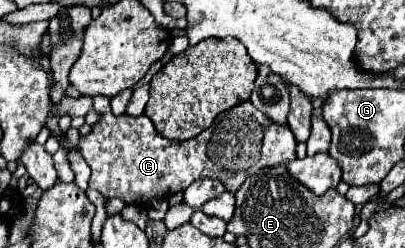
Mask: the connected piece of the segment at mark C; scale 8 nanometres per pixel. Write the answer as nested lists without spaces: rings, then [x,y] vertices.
[[[95,96],[93,102],[95,102],[93,108],[101,118],[93,126],[93,130],[87,136],[81,136],[81,140],[79,140],[83,158],[91,166],[89,188],[97,190],[105,198],[119,198],[125,204],[135,204],[135,206],[145,208],[155,198],[169,198],[177,192],[183,192],[197,178],[215,178],[225,186],[227,192],[237,194],[237,190],[241,188],[241,184],[245,182],[247,176],[257,174],[265,168],[287,164],[289,160],[295,160],[295,144],[297,142],[295,142],[293,132],[289,132],[287,126],[273,124],[251,102],[241,102],[235,108],[221,112],[207,130],[203,130],[199,136],[195,136],[191,140],[169,140],[169,138],[161,136],[145,114],[137,116],[137,118],[133,118],[129,114],[115,116],[111,112],[109,98],[105,98],[105,96]]]

